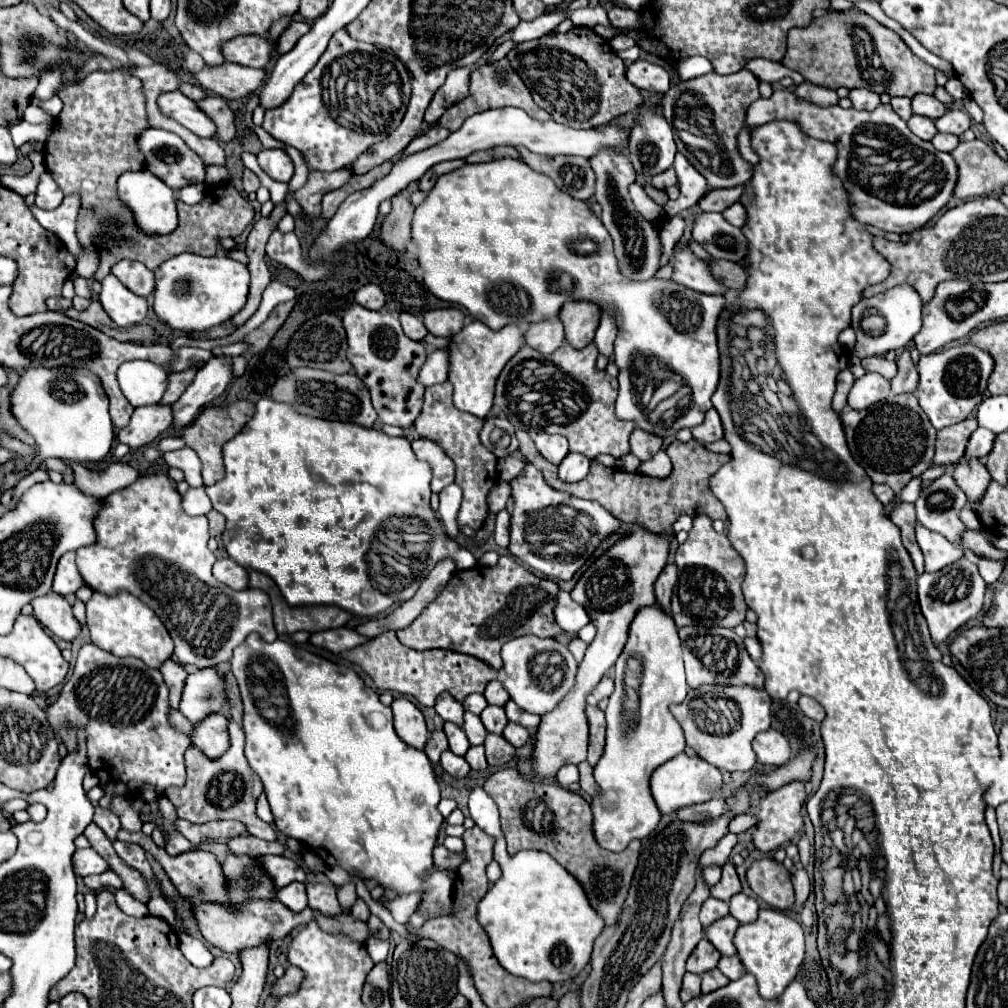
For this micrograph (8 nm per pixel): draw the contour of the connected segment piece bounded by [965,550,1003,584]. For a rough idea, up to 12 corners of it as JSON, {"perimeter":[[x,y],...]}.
{"perimeter":[[971,550],[965,556],[979,566],[987,584],[999,580],[1001,562],[975,556]]}

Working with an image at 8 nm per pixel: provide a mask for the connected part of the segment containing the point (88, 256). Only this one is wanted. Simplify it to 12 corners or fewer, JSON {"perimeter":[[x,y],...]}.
{"perimeter":[[81,246],[75,272],[89,280],[95,274],[99,256]]}

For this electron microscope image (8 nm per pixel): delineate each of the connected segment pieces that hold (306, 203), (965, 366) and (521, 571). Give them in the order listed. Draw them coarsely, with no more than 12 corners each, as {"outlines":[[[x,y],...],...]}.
{"outlines":[[[349,168],[337,172],[309,172],[295,192],[309,220],[321,216],[327,192],[349,182]],[[973,344],[921,356],[915,396],[937,430],[983,402],[993,356]],[[511,556],[457,570],[397,632],[501,670],[511,638],[565,634],[559,584]]]}

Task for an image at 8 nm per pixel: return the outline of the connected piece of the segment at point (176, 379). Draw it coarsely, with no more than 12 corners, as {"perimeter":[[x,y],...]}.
{"perimeter":[[195,368],[171,374],[159,404],[171,404],[193,382]]}

